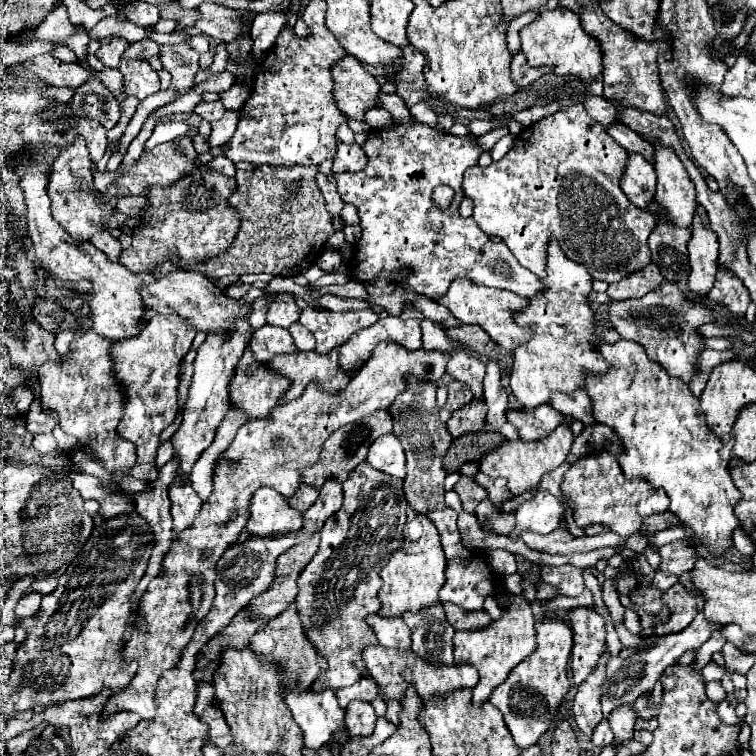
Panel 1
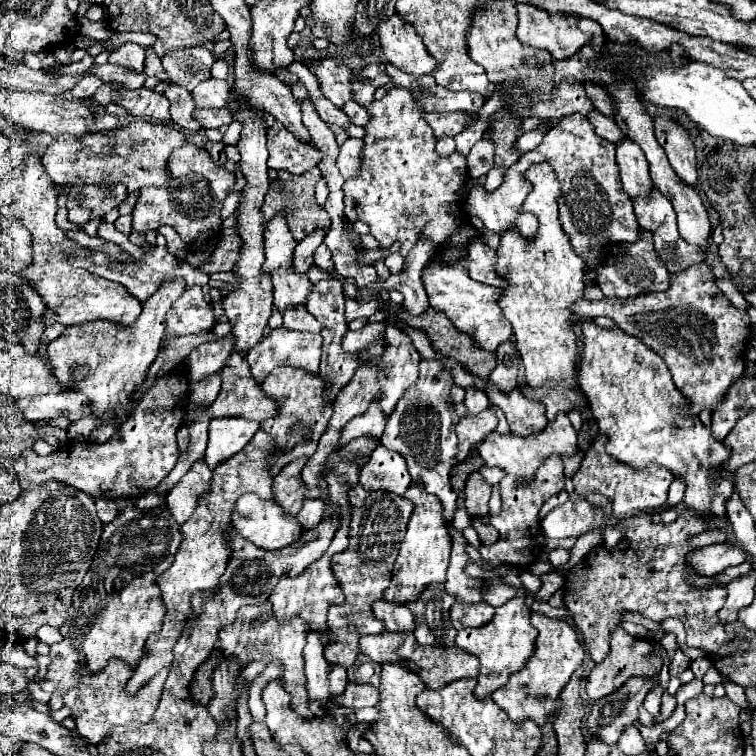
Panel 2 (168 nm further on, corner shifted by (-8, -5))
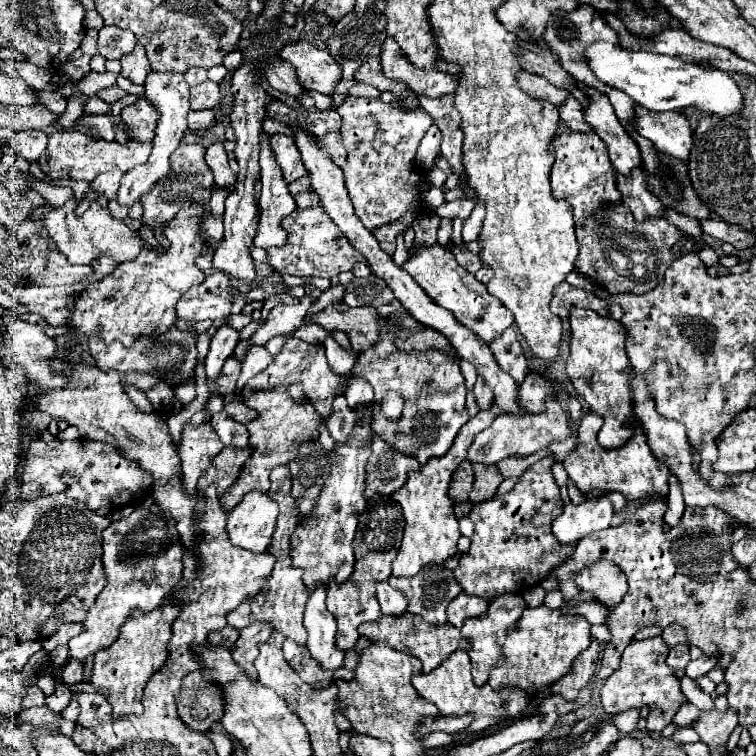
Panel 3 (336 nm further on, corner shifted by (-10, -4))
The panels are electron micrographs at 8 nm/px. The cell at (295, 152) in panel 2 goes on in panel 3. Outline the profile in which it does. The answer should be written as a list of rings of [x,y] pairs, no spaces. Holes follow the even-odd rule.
[[[274,135],[272,137],[272,149],[276,153],[276,159],[278,159],[280,167],[282,167],[284,179],[288,183],[292,183],[292,181],[308,175],[308,171],[302,165],[300,151],[296,149],[296,143],[290,143],[288,135]]]

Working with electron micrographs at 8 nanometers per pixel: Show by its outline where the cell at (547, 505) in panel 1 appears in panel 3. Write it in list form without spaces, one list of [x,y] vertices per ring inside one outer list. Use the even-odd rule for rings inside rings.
[[[608,497],[588,499],[580,505],[568,503],[564,513],[554,519],[552,533],[560,543],[572,543],[586,537],[592,531],[608,529],[614,517],[614,507]]]

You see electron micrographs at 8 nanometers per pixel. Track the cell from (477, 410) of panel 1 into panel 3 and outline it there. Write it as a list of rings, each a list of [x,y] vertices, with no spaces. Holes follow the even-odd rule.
[[[492,409],[480,411],[476,417],[472,417],[456,435],[450,451],[442,457],[432,457],[428,459],[428,463],[424,467],[420,467],[418,471],[408,473],[408,481],[404,483],[404,487],[396,493],[392,493],[394,501],[400,503],[404,519],[406,519],[406,529],[404,529],[404,539],[402,539],[402,547],[392,563],[392,575],[396,577],[414,577],[422,565],[434,561],[438,565],[446,563],[450,557],[454,557],[458,553],[456,549],[456,541],[460,539],[460,529],[458,529],[458,519],[454,515],[454,505],[448,497],[448,485],[452,479],[452,473],[456,471],[456,467],[466,459],[468,447],[472,445],[476,433],[480,433],[482,429],[486,429],[488,425],[492,425],[496,413]]]

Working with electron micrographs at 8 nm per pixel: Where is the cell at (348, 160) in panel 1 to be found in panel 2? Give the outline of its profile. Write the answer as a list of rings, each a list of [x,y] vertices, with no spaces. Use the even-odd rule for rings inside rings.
[[[348,138],[340,146],[338,156],[338,170],[344,176],[344,180],[358,176],[358,170],[362,170],[362,140]]]

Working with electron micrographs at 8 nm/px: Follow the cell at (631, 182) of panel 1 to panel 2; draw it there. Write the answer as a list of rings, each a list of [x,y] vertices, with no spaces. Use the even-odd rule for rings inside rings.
[[[630,140],[616,144],[616,160],[620,166],[620,182],[630,198],[646,198],[654,192],[654,182],[650,178],[650,166],[640,150]]]

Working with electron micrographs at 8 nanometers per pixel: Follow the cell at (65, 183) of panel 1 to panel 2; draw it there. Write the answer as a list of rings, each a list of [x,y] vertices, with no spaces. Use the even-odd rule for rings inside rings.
[[[96,184],[67,187],[70,189],[66,202],[68,220],[76,226],[84,226],[92,218],[102,218],[108,210],[118,207],[127,196],[124,184],[116,184],[112,190],[100,188]],[[74,188],[79,188],[80,192]]]

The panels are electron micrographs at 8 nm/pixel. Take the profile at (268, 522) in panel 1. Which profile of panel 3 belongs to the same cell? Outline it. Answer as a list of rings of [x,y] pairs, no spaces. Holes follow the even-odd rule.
[[[248,491],[244,499],[228,513],[226,533],[232,545],[252,553],[264,553],[272,541],[278,505],[266,493]]]

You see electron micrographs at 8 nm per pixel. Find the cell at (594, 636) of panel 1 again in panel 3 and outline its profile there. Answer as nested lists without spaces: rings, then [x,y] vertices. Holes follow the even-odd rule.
[[[662,637],[632,641],[622,653],[620,667],[606,679],[602,687],[602,705],[606,713],[616,715],[628,709],[642,709],[646,705],[650,707],[650,721],[646,725],[646,733],[660,733],[666,725],[670,725],[680,705],[686,703],[686,697],[680,689],[680,679],[666,663],[666,655],[668,647]]]

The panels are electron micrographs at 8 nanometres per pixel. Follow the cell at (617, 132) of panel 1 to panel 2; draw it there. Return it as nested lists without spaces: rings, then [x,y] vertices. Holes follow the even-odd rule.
[[[592,112],[592,114],[588,116],[588,120],[590,120],[592,126],[596,128],[596,134],[602,136],[602,138],[606,138],[608,142],[618,144],[618,142],[626,140],[626,134],[622,134],[620,126],[618,126],[612,118],[606,118],[606,116],[600,114],[600,112]]]

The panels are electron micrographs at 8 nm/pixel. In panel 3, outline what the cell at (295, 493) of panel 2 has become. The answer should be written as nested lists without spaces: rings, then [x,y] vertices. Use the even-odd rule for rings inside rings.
[[[288,466],[276,467],[270,473],[270,481],[272,487],[268,491],[268,497],[272,497],[279,507],[278,516],[278,533],[274,533],[272,545],[268,547],[268,553],[272,553],[276,557],[276,565],[268,577],[268,581],[264,583],[264,589],[260,589],[260,593],[256,593],[256,597],[242,601],[236,609],[232,609],[226,617],[228,617],[228,625],[236,627],[236,629],[244,629],[246,625],[254,623],[254,621],[268,621],[274,625],[274,629],[278,629],[280,633],[284,633],[286,637],[294,639],[296,643],[306,643],[306,629],[302,625],[302,613],[304,613],[304,605],[308,601],[308,587],[302,581],[302,569],[292,567],[292,533],[301,523],[301,517],[297,513],[297,507],[294,498],[291,496],[291,474]]]

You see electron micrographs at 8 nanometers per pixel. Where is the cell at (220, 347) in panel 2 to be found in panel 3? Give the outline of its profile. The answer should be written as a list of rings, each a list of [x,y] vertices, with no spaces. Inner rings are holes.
[[[306,295],[300,303],[294,303],[294,305],[280,303],[280,305],[276,305],[270,311],[266,323],[252,335],[252,341],[256,345],[264,345],[274,335],[284,335],[284,333],[290,333],[290,331],[298,329],[302,325],[304,315],[308,313],[308,309],[314,303],[316,303],[316,299],[312,295]]]

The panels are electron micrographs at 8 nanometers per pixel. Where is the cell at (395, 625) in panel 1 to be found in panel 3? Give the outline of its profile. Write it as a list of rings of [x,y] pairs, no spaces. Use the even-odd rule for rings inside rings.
[[[378,583],[376,595],[380,601],[382,613],[386,613],[386,615],[400,615],[408,607],[408,599],[404,597],[404,593],[388,583]]]

